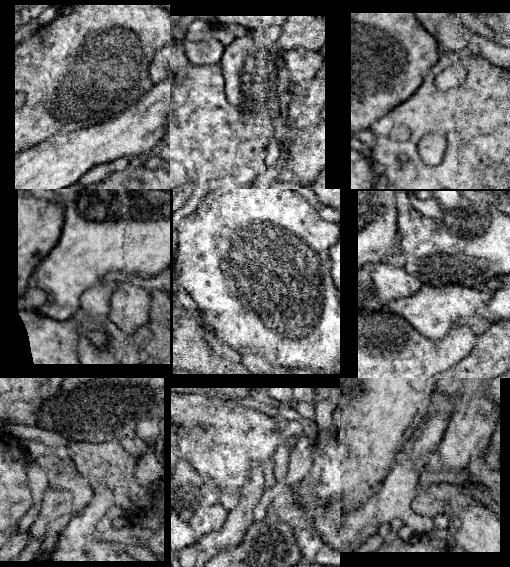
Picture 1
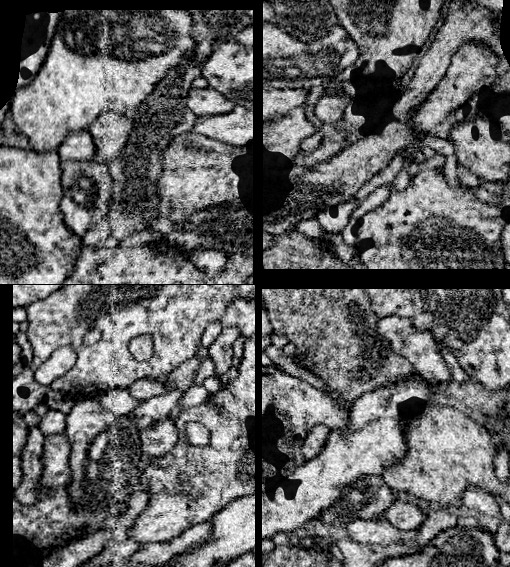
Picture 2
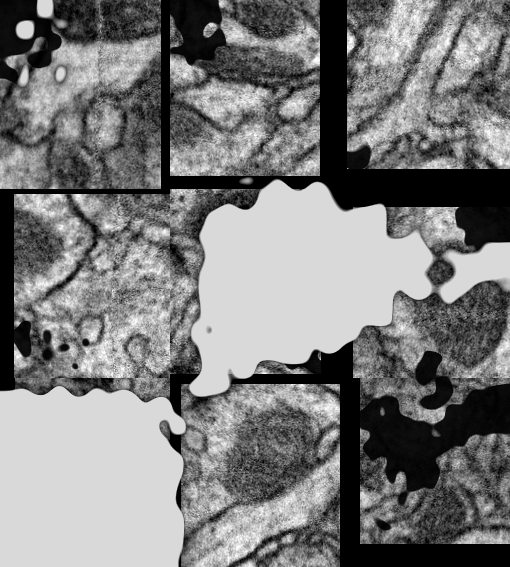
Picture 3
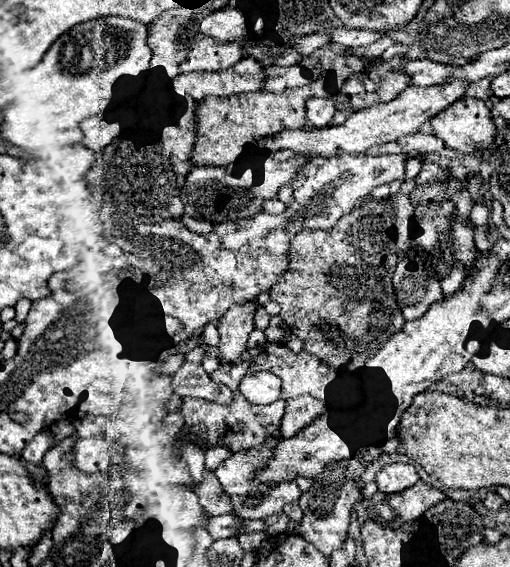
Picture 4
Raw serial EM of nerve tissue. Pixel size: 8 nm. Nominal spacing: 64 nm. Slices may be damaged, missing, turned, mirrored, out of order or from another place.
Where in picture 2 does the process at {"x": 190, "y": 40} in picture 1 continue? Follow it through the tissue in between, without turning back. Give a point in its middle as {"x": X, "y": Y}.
{"x": 53, "y": 422}

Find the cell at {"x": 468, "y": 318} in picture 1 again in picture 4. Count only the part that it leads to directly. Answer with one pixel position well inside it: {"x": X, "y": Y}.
{"x": 248, "y": 76}

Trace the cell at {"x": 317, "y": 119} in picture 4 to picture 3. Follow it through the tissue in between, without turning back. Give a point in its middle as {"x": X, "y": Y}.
{"x": 298, "y": 106}

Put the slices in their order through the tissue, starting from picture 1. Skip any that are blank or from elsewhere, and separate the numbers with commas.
1, 3, 2, 4

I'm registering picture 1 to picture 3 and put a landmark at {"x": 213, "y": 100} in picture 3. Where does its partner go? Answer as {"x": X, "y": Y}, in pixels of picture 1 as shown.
{"x": 423, "y": 307}

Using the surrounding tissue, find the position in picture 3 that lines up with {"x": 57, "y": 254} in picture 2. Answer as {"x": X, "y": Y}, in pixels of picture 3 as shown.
{"x": 69, "y": 243}

